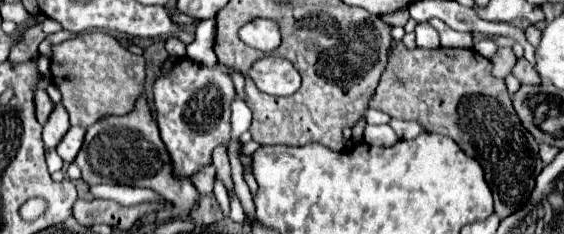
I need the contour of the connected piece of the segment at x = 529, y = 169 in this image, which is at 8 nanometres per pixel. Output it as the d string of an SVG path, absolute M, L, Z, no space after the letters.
M398 42L368 108L392 118L416 120L426 132L452 138L468 156L480 162L494 194L496 214L506 218L530 198L542 162L538 142L520 124L504 80L494 78L490 70L492 62L470 48L408 50Z

